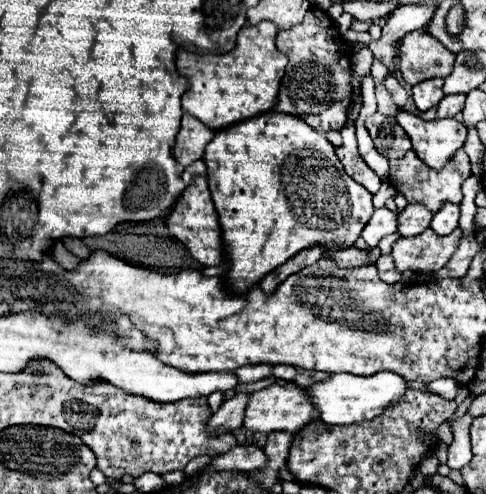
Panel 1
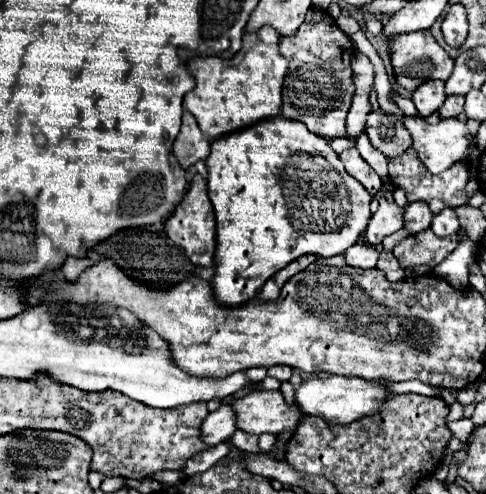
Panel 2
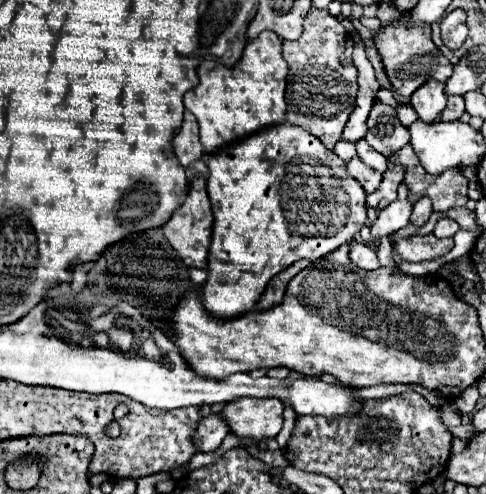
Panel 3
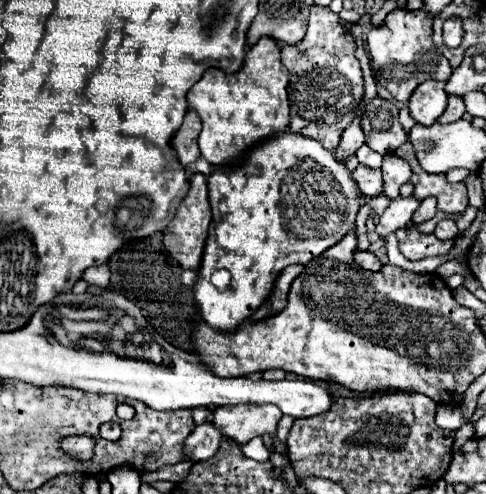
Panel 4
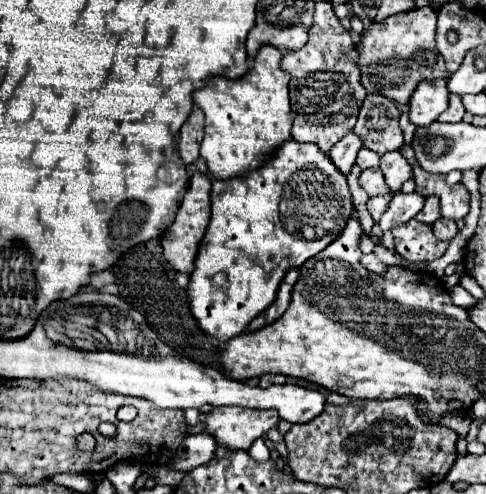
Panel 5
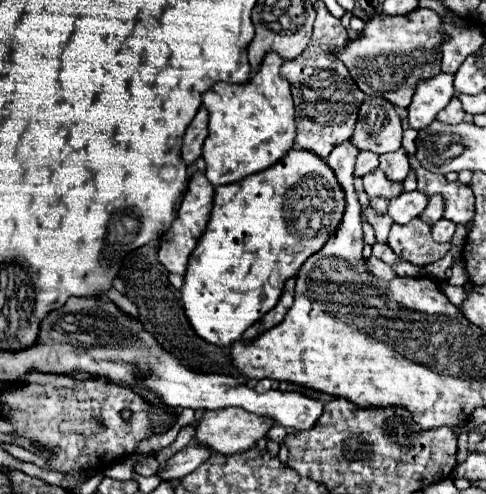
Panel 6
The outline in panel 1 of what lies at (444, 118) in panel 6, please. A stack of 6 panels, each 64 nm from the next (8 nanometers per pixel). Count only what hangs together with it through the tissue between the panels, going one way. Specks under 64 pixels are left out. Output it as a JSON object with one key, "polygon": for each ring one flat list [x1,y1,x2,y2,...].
{"polygon":[[450,94,450,96,444,96,442,102,438,104,438,118,456,116,458,112,462,112,464,100,466,100,464,94]]}

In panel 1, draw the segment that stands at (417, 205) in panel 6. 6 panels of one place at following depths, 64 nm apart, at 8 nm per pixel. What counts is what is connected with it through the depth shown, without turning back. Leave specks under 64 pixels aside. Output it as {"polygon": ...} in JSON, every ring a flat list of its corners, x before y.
{"polygon":[[386,206,374,210,370,222,362,230,362,238,368,246,378,246,380,238,396,232,396,214,390,212]]}

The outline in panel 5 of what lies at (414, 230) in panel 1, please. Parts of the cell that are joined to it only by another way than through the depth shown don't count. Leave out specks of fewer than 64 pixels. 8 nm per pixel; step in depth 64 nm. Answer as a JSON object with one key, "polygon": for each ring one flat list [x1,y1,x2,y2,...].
{"polygon":[[428,196,426,202,424,202,424,208,422,212,416,214,416,220,418,222,424,222,424,224,432,224,440,218,440,206,438,206,438,200,436,196]]}

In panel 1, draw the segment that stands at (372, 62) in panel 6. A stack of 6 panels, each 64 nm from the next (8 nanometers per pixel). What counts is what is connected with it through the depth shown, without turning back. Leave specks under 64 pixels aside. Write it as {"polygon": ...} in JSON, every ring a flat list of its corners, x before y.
{"polygon":[[426,30,408,32,398,50,398,68,410,86,436,76,446,78,454,68,454,54]]}

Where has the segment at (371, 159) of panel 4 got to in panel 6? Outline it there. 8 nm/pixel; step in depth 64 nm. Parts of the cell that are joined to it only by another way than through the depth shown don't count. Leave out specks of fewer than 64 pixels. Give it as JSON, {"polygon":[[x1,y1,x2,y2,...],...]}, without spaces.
{"polygon":[[362,150,362,152,358,154,358,160,356,160,354,176,364,176,364,174,376,170,376,166,378,166,378,154,368,152,368,150]]}

